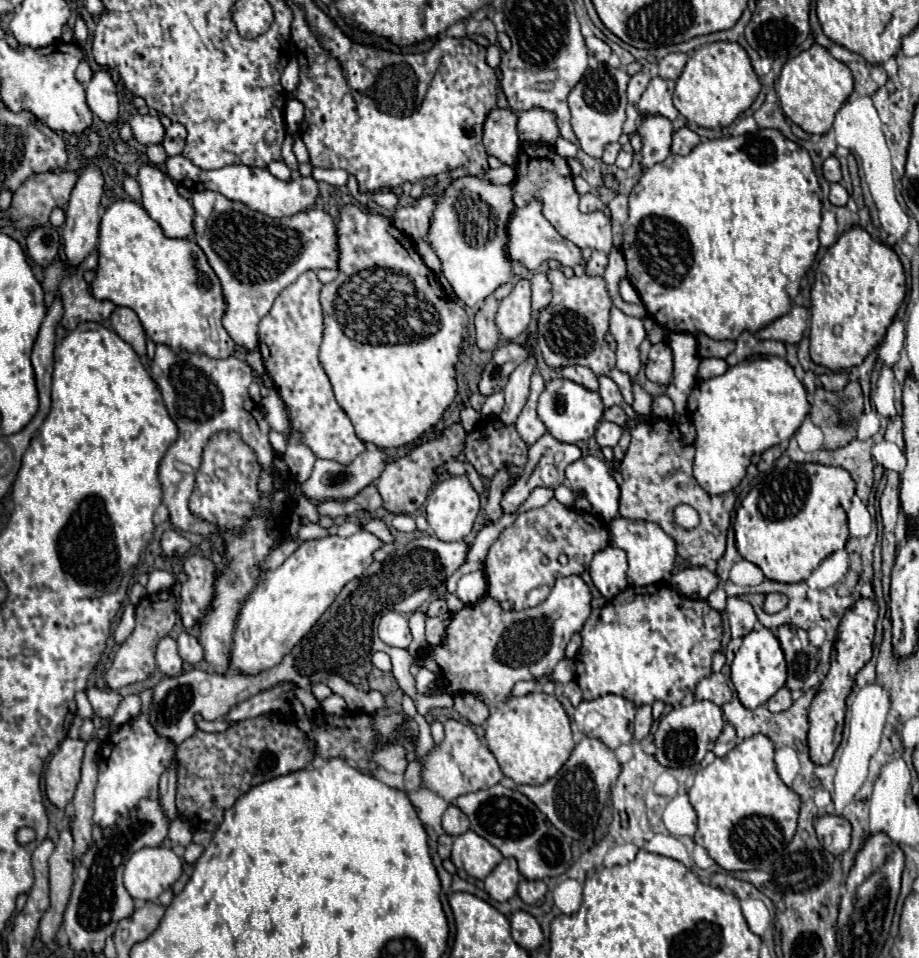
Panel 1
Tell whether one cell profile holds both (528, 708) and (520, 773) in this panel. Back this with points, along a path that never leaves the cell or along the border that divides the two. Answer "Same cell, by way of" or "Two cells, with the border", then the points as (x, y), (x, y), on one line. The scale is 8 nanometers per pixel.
Same cell, by way of (524, 731)

